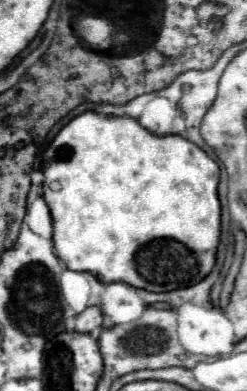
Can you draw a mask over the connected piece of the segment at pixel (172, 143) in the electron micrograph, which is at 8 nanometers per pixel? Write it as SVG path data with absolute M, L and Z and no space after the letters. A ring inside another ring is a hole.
M84 112L72 118L58 136L48 144L42 156L42 194L52 212L54 220L54 248L58 258L64 262L68 270L90 272L100 282L124 282L134 288L142 288L148 292L170 292L194 286L202 282L216 266L218 240L220 240L220 200L218 200L218 182L220 182L220 166L194 142L182 136L156 136L142 128L134 118L128 116L100 116L96 112Z

